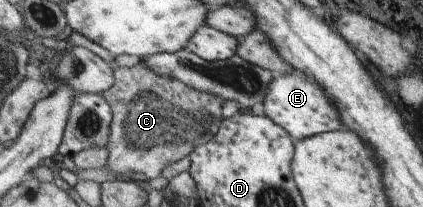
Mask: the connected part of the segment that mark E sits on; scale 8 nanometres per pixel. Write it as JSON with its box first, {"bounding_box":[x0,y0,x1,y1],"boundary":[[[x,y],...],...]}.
{"bounding_box":[264,72,341,142],"boundary":[[[301,72],[285,74],[271,82],[269,92],[265,96],[264,114],[283,126],[295,142],[319,132],[341,128],[341,120],[337,120],[337,108],[329,102],[325,92],[321,92],[319,84],[315,84],[311,78],[303,76]]]}

